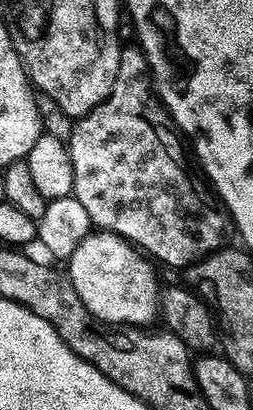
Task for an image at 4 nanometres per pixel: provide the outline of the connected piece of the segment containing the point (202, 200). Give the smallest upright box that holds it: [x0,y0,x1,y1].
[66,46,233,270]

